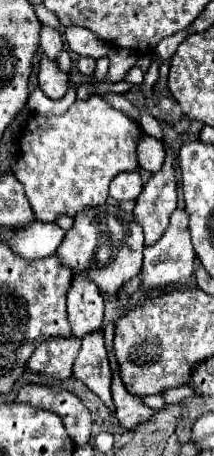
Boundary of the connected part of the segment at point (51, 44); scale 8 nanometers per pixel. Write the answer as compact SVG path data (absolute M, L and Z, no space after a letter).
M42 27L42 31L40 31L40 51L46 57L50 57L52 61L56 61L62 49L64 49L64 45L62 45L60 33L52 27Z

